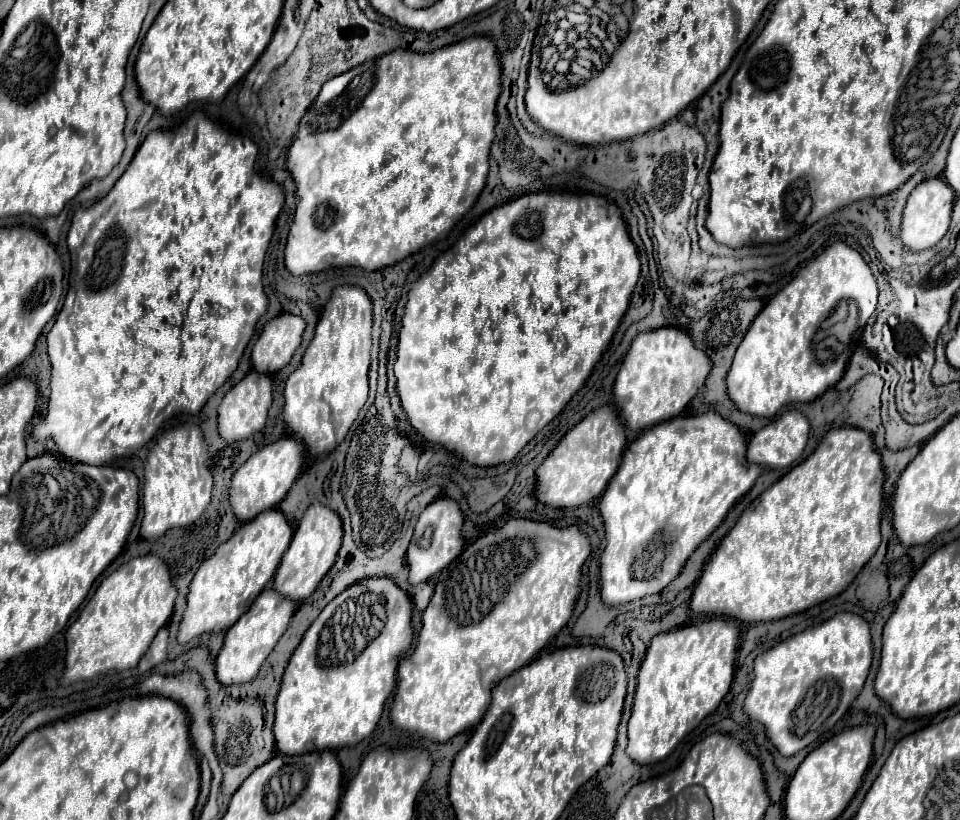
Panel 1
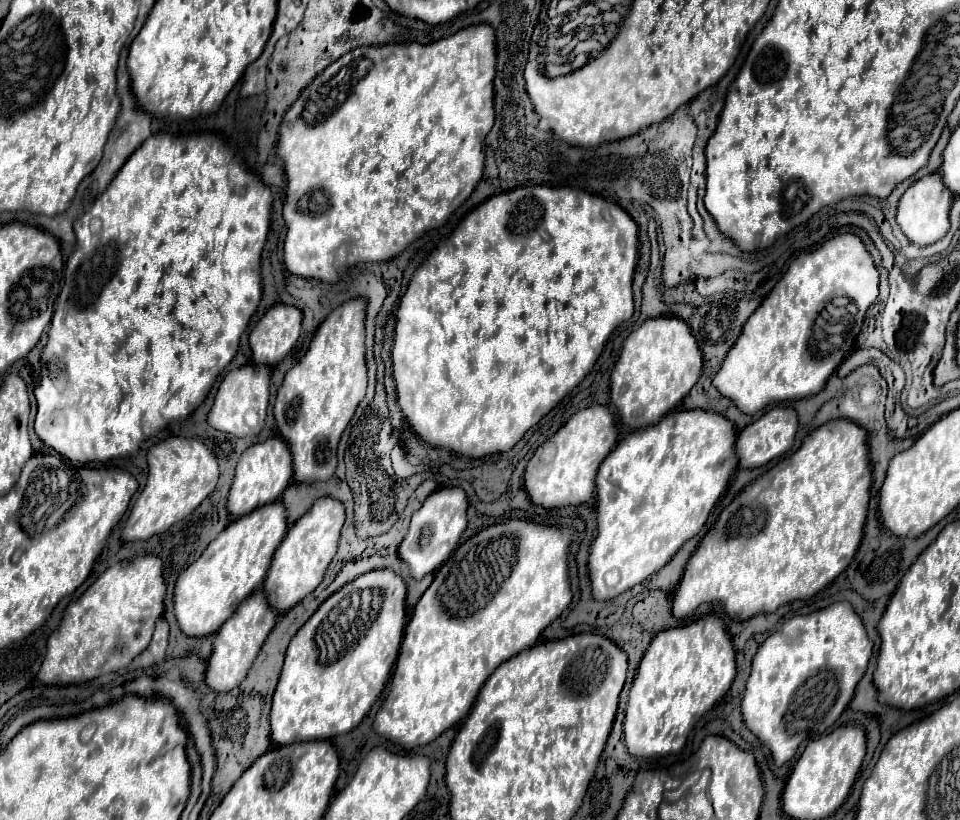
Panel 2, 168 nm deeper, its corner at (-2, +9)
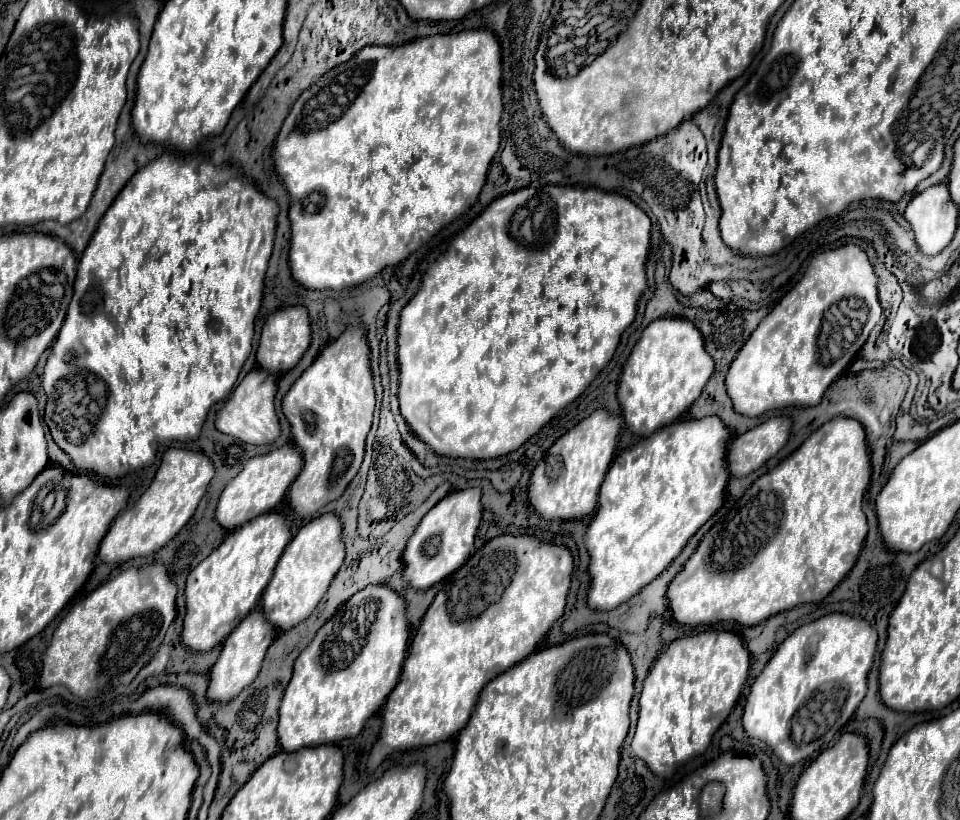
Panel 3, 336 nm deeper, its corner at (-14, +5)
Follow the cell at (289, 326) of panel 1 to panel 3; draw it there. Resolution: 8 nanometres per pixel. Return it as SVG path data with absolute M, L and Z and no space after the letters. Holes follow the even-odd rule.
M283 307L271 313L263 325L261 339L259 339L259 349L257 349L257 363L273 373L273 375L283 375L291 371L303 353L307 351L311 341L311 325L309 325L309 315L305 307Z

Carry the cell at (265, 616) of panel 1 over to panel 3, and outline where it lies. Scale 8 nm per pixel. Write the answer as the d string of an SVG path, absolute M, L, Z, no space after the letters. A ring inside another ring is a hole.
M253 611L249 613L225 639L223 647L221 647L221 655L215 661L215 665L209 671L209 689L207 689L207 697L211 701L231 701L235 699L247 685L251 685L261 669L263 657L269 649L269 645L273 643L277 631L275 627L263 617L261 611Z

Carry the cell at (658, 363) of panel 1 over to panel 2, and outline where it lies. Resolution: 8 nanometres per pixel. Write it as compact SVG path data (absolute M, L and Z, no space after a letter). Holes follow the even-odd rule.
M679 317L647 319L633 331L621 349L619 361L611 373L611 401L621 421L633 429L653 425L661 415L675 409L703 371L703 355L695 345L689 325Z

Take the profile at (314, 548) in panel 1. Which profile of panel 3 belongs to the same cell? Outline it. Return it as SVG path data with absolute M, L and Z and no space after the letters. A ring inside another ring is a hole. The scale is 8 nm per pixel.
M325 513L299 529L291 539L283 557L279 559L275 573L263 593L263 615L279 631L287 631L299 621L307 619L315 605L323 599L329 583L333 581L337 569L343 565L345 547L341 541L341 521L335 513Z

